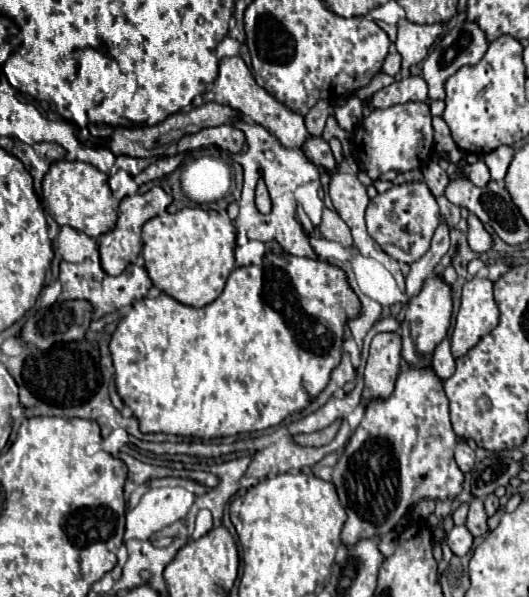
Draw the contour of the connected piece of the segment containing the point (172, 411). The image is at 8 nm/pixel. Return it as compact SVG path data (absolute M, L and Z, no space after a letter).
M265 254L261 266L243 266L231 272L221 296L203 306L193 308L179 304L175 298L167 294L159 294L157 298L141 298L137 300L129 314L121 318L117 330L111 336L109 352L115 366L115 384L119 382L119 396L129 406L139 420L141 432L165 432L165 434L177 434L177 436L195 436L195 438L223 438L233 436L239 432L253 432L253 430L265 430L271 426L277 426L283 418L303 410L329 382L331 370L339 364L341 352L343 352L343 324L347 320L355 318L359 314L359 300L355 292L349 288L347 278L341 268L327 264L325 260L311 260L311 258L297 258L289 254Z

